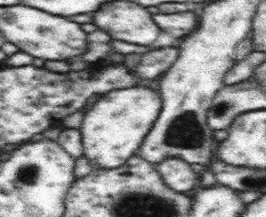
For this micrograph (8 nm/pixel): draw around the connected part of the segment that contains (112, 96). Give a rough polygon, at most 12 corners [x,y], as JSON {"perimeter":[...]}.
{"perimeter":[[112,90],[85,111],[83,156],[95,170],[136,155],[161,110],[158,91]]}

